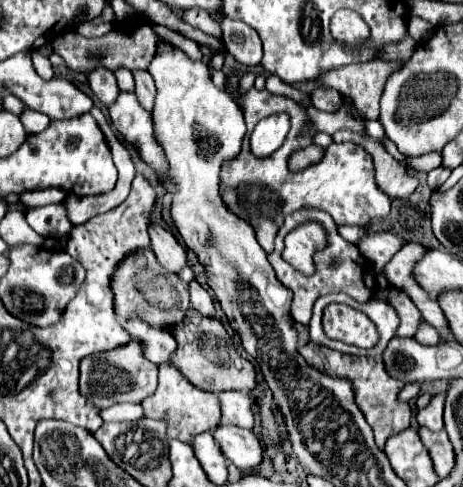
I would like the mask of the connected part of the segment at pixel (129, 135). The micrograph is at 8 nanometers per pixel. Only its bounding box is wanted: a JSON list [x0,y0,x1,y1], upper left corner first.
[109,93,167,177]

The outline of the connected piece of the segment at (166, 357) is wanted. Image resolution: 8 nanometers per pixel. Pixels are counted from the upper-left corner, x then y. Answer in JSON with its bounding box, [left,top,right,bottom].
[119,317,175,365]

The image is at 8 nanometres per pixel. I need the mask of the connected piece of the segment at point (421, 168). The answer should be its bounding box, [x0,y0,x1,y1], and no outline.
[383,139,441,173]

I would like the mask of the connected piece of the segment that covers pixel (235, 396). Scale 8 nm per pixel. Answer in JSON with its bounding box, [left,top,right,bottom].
[219,391,253,429]

